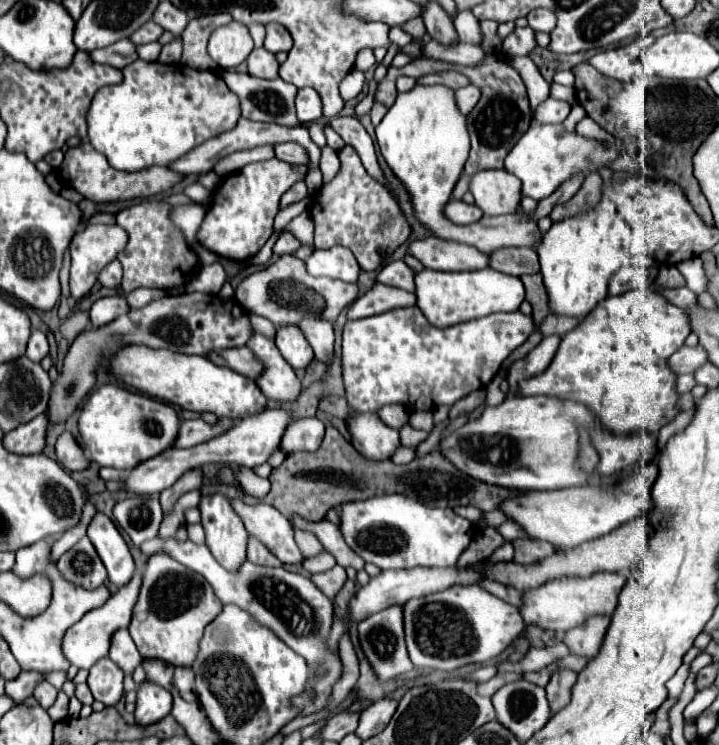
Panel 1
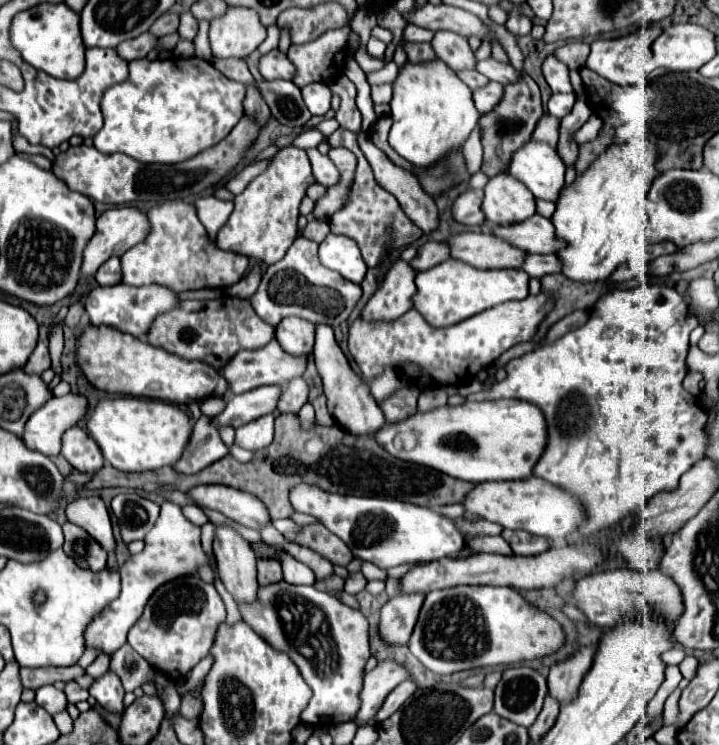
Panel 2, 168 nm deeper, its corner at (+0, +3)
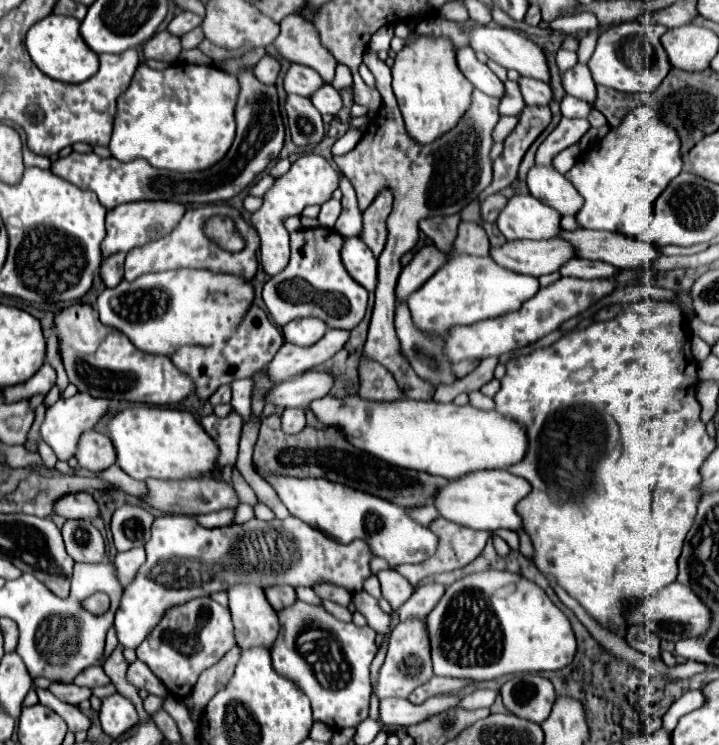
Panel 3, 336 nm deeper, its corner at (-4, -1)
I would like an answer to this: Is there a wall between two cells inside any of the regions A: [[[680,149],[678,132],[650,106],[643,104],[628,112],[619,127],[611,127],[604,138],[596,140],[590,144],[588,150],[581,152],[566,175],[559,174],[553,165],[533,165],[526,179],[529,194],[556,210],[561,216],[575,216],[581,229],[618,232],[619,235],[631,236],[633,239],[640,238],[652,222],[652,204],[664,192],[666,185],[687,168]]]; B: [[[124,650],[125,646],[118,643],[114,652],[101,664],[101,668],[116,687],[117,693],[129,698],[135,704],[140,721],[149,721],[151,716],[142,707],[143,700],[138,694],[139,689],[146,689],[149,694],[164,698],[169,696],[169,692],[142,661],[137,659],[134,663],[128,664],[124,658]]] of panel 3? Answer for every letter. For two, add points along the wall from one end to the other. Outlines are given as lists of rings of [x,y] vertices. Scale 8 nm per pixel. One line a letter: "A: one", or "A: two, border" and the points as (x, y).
A: two, border (565, 175), (582, 200), (581, 208), (575, 214), (575, 217)
B: two, border (129, 664), (126, 670), (126, 678), (138, 689)

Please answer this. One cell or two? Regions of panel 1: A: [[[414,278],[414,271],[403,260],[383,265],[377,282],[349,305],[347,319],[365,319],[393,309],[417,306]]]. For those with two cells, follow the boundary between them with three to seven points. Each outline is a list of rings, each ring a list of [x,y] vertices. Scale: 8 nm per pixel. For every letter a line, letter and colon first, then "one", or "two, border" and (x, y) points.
A: two, border (377, 282), (387, 283), (414, 292)

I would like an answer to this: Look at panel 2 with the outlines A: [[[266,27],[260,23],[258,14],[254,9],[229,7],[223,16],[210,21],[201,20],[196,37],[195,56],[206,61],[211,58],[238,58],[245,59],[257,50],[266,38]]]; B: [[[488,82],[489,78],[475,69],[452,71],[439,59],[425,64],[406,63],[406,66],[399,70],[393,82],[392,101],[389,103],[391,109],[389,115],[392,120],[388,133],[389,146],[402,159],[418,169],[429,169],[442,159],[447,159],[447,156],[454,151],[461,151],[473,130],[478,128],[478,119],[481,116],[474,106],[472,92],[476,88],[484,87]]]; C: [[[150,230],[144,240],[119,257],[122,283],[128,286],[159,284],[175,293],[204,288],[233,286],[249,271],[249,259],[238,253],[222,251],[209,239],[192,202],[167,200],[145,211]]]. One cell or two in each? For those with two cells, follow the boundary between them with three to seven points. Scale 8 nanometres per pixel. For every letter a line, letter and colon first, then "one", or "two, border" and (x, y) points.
A: two, border (209, 23), (208, 42), (213, 56)
B: two, border (455, 71), (463, 81), (473, 90)
C: one

